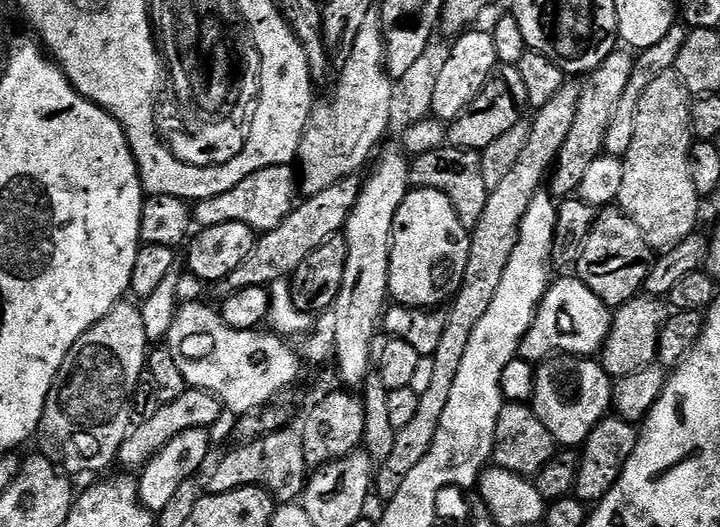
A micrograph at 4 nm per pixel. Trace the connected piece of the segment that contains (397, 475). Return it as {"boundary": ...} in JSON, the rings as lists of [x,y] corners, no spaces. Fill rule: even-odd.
{"boundary":[[[565,82],[562,90],[546,102],[546,106],[535,109],[536,117],[530,120],[528,144],[518,156],[518,162],[510,170],[510,174],[502,179],[502,184],[490,193],[486,202],[486,210],[482,210],[482,218],[478,218],[478,226],[471,229],[472,245],[466,262],[466,274],[462,278],[460,291],[451,305],[452,313],[447,313],[442,338],[438,338],[438,350],[430,357],[434,362],[434,375],[426,394],[420,396],[418,414],[414,414],[410,426],[399,429],[396,433],[394,450],[390,450],[390,458],[382,462],[378,472],[378,480],[384,484],[399,485],[422,458],[430,450],[434,442],[434,434],[438,434],[438,422],[442,422],[442,410],[446,410],[446,402],[450,402],[450,390],[454,387],[454,378],[462,367],[462,358],[466,355],[466,346],[470,343],[470,334],[474,334],[474,326],[482,322],[482,314],[490,310],[490,302],[494,302],[494,294],[502,283],[502,274],[510,262],[510,254],[514,254],[514,246],[520,237],[520,223],[530,210],[530,202],[541,191],[540,183],[553,171],[555,162],[560,156],[566,138],[570,138],[570,130],[574,126],[574,118],[578,114],[578,102],[581,89],[575,88],[572,82]]]}

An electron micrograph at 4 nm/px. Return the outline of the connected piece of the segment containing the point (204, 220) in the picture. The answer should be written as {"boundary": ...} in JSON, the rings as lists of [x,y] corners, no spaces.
{"boundary":[[[287,164],[270,166],[266,170],[249,171],[234,190],[218,194],[214,198],[195,201],[193,221],[201,229],[223,224],[244,224],[257,234],[270,232],[279,227],[298,203],[298,176]]]}

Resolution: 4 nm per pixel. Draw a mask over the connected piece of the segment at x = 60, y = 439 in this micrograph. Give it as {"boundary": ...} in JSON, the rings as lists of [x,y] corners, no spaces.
{"boundary":[[[128,303],[117,304],[109,316],[99,320],[89,332],[82,334],[82,338],[72,348],[70,363],[62,379],[55,385],[54,394],[49,396],[48,406],[40,419],[39,451],[72,478],[77,478],[76,476],[82,475],[83,472],[100,472],[111,464],[115,465],[124,439],[134,424],[134,397],[136,387],[140,384],[140,375],[146,370],[150,341],[146,326],[142,322],[140,308],[135,303]]]}

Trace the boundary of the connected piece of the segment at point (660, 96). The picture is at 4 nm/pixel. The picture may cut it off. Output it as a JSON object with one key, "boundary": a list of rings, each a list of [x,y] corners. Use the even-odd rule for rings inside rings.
{"boundary":[[[665,74],[654,78],[654,82],[646,86],[646,94],[642,94],[642,102],[638,102],[638,114],[634,118],[634,142],[630,142],[630,150],[622,158],[624,177],[618,201],[620,211],[631,218],[634,226],[638,226],[638,230],[642,230],[648,247],[653,250],[672,249],[683,242],[688,235],[697,231],[696,219],[700,216],[702,198],[696,193],[692,181],[690,153],[693,143],[688,93],[684,91],[675,75]]]}

